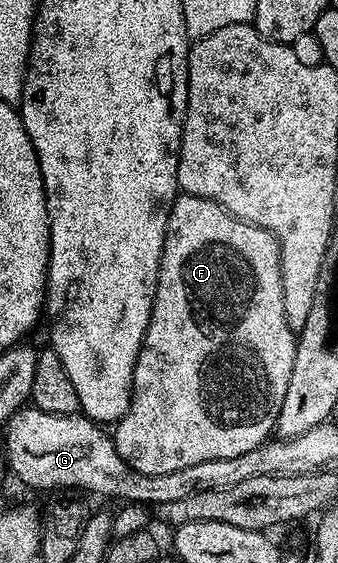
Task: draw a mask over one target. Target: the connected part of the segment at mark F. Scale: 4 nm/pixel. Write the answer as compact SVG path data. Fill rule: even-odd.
M179 195L170 207L170 217L166 220L162 261L158 267L158 285L154 291L154 305L146 327L146 336L142 339L142 349L138 351L138 361L134 367L130 405L122 419L117 421L115 428L118 429L112 432L120 458L140 474L171 474L173 471L195 466L196 463L208 462L212 458L236 458L267 443L278 422L278 411L284 402L284 390L288 390L288 378L292 378L297 345L295 329L288 326L288 318L284 314L282 264L278 261L278 242L273 234L267 228L258 228L230 216L216 202L199 196Z

